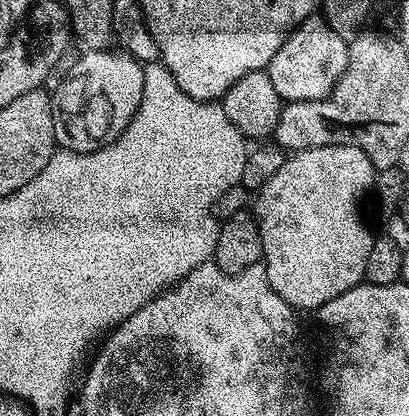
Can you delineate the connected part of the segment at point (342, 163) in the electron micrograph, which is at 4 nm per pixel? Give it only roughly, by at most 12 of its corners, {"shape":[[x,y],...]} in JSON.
{"shape":[[365,151],[292,152],[258,190],[261,263],[296,311],[363,281]]}

